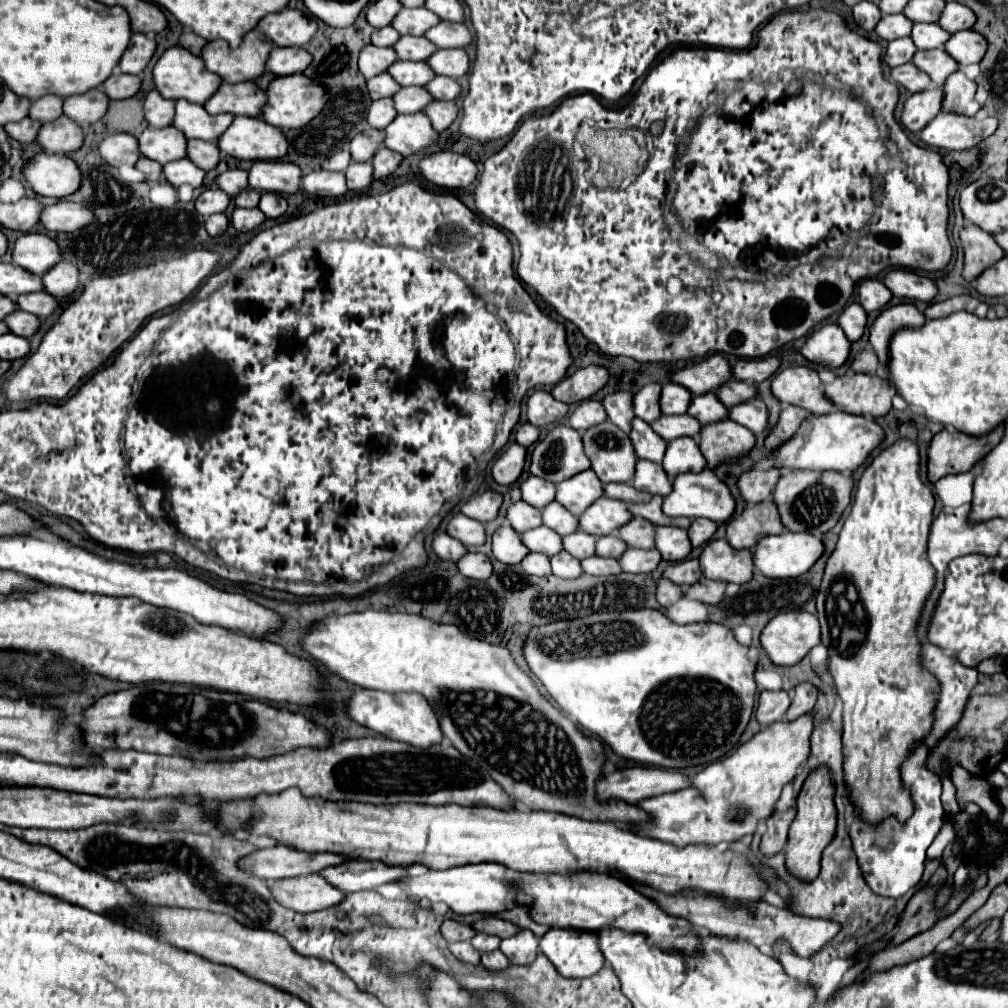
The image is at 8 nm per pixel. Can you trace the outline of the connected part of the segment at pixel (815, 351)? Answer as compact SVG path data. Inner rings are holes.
M819 324L805 340L801 354L821 366L841 366L849 356L851 342L837 324Z

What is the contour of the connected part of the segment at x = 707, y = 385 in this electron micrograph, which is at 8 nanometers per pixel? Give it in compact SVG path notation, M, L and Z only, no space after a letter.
M711 354L691 366L683 366L671 372L671 382L685 386L691 394L703 394L715 390L731 378L729 360L721 354Z

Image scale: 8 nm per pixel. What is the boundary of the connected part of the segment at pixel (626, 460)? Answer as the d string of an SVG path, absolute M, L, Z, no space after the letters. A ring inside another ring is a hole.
M609 420L599 422L583 432L585 454L591 460L591 468L603 484L607 482L631 482L635 472L635 450L627 434Z

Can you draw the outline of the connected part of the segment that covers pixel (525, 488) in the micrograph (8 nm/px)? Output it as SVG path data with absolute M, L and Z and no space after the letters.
M529 476L519 488L521 488L521 498L535 508L543 508L555 500L555 484L551 484L549 480Z

